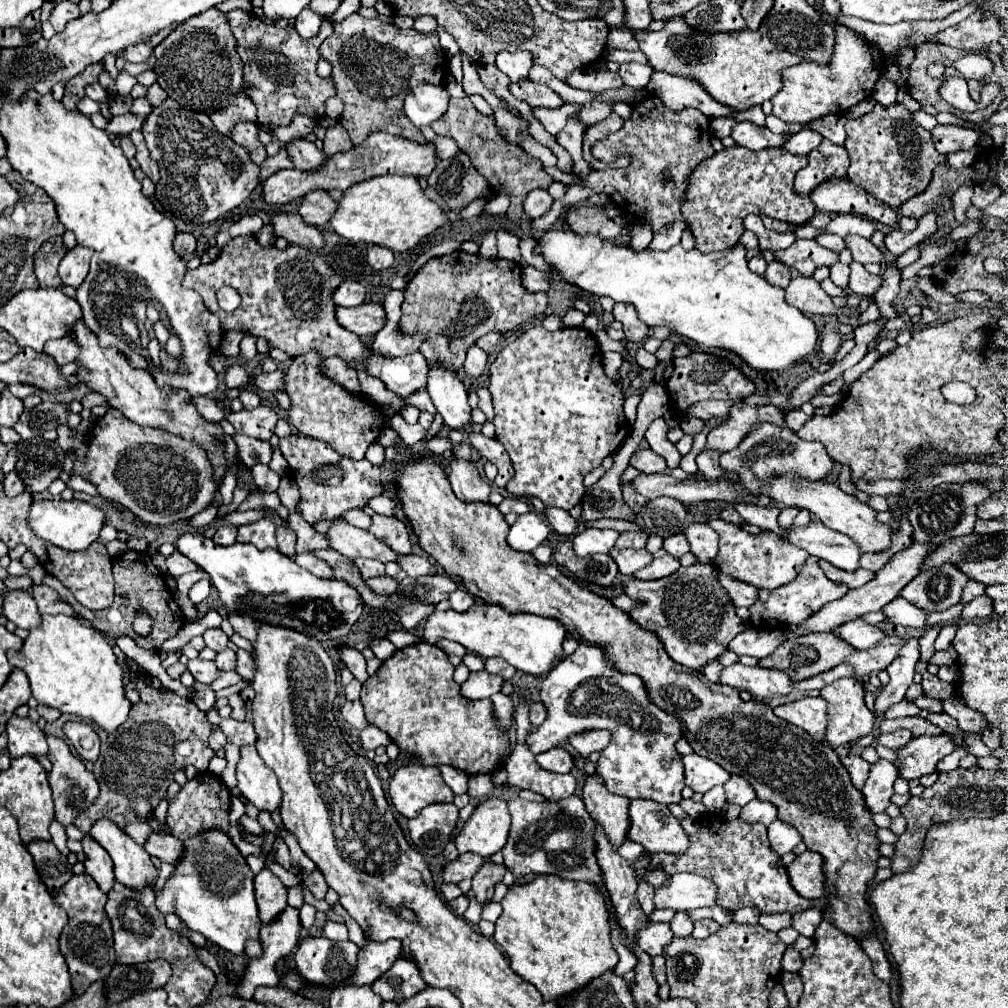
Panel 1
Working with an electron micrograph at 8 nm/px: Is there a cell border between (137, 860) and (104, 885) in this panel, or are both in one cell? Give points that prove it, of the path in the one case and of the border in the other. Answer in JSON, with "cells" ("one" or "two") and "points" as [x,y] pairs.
{"cells":"two","points":[[89,835],[108,852],[109,857],[112,859],[115,881]]}

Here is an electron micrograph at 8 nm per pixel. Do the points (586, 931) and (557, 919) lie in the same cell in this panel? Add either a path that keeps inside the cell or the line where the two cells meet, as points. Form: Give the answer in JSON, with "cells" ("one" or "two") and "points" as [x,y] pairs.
{"cells":"one","points":[[572,931]]}

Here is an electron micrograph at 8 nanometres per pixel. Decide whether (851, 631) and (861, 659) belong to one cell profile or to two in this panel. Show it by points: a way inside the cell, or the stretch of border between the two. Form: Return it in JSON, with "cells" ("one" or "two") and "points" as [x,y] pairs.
{"cells":"two","points":[[855,649],[867,650],[873,648],[874,646],[876,646],[878,642],[880,642],[881,639],[884,639],[885,636]]}

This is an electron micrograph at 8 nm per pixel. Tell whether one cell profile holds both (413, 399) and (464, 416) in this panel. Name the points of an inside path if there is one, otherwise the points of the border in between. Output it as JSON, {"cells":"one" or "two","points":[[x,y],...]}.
{"cells":"two","points":[[425,387],[425,389],[428,391],[429,397],[432,399],[432,404],[436,407],[437,412]]}

